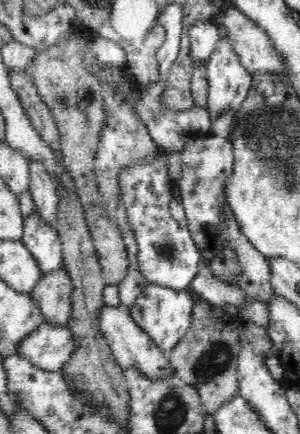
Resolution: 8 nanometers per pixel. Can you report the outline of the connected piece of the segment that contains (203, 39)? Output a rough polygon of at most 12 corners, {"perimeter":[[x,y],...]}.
{"perimeter":[[201,19],[188,31],[193,68],[207,64],[223,38],[217,24]]}

